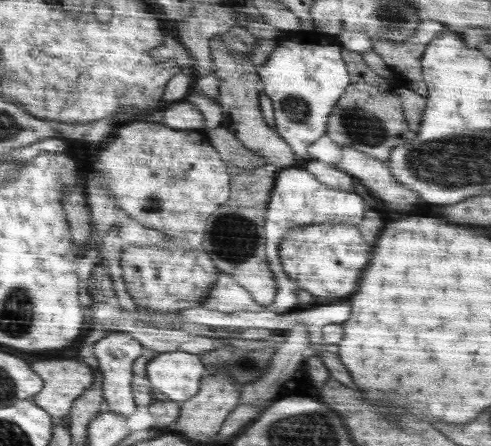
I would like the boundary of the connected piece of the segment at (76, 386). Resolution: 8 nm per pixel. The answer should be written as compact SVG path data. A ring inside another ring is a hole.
M73 354L66 357L48 357L48 360L40 360L30 364L37 376L45 382L41 393L32 398L33 402L48 411L54 419L60 420L67 416L73 409L77 399L86 394L86 390L93 386L94 364L88 360L78 360Z

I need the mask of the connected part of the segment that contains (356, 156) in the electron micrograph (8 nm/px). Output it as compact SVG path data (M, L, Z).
M342 146L342 156L336 166L362 180L362 185L370 188L377 197L386 200L392 210L414 212L418 208L418 202L423 202L418 193L394 178L387 163L362 154L356 148Z

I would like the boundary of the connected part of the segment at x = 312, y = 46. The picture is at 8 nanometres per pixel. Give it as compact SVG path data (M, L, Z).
M311 32L300 40L286 34L276 41L270 57L257 72L264 84L260 97L262 118L270 130L289 143L295 155L305 160L310 159L308 145L324 135L328 116L350 84L341 45L323 45L326 41Z

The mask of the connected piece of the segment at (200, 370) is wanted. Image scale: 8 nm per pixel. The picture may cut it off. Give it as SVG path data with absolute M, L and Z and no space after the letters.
M181 351L160 353L147 365L152 388L180 404L200 392L201 381L207 374L198 355Z

